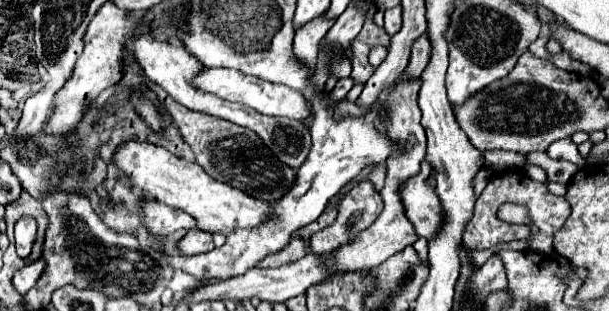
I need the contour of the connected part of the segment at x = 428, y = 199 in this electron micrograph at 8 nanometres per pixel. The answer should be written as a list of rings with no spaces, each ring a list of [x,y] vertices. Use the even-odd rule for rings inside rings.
[[[421,162],[419,174],[405,180],[399,190],[405,216],[413,224],[415,232],[427,240],[433,238],[433,230],[437,230],[441,220],[441,202],[437,202],[437,194],[433,194],[433,188],[427,184],[430,174],[429,163]]]

